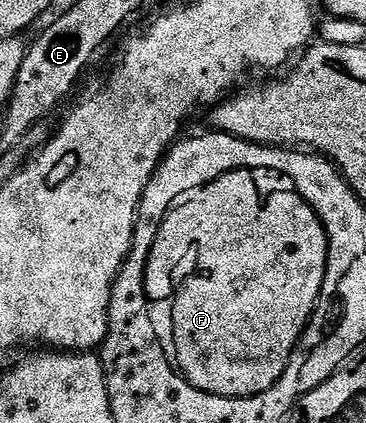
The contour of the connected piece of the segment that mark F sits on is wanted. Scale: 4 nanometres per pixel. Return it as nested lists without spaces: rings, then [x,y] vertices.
[[[242,169],[239,173],[235,171],[235,177],[224,175],[219,185],[211,185],[211,189],[207,189],[203,197],[191,201],[191,205],[183,205],[183,209],[172,207],[163,216],[161,231],[157,231],[157,239],[147,260],[144,283],[149,287],[149,297],[153,299],[151,316],[162,346],[166,346],[169,361],[194,389],[218,397],[252,397],[269,391],[269,387],[273,387],[277,379],[288,372],[295,347],[308,332],[307,325],[313,320],[315,307],[321,301],[323,283],[327,279],[327,257],[323,254],[323,238],[326,235],[319,233],[319,225],[315,225],[315,217],[311,217],[311,209],[307,209],[309,203],[303,205],[303,202],[305,199],[299,201],[296,197],[271,197],[271,201],[259,201],[259,197],[255,197],[255,185],[251,185],[248,177],[243,177]]]

